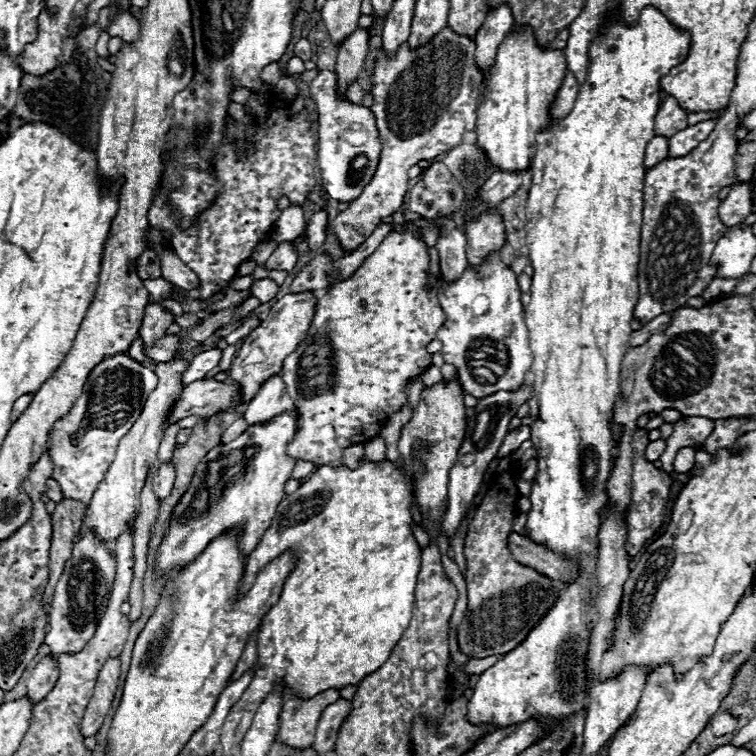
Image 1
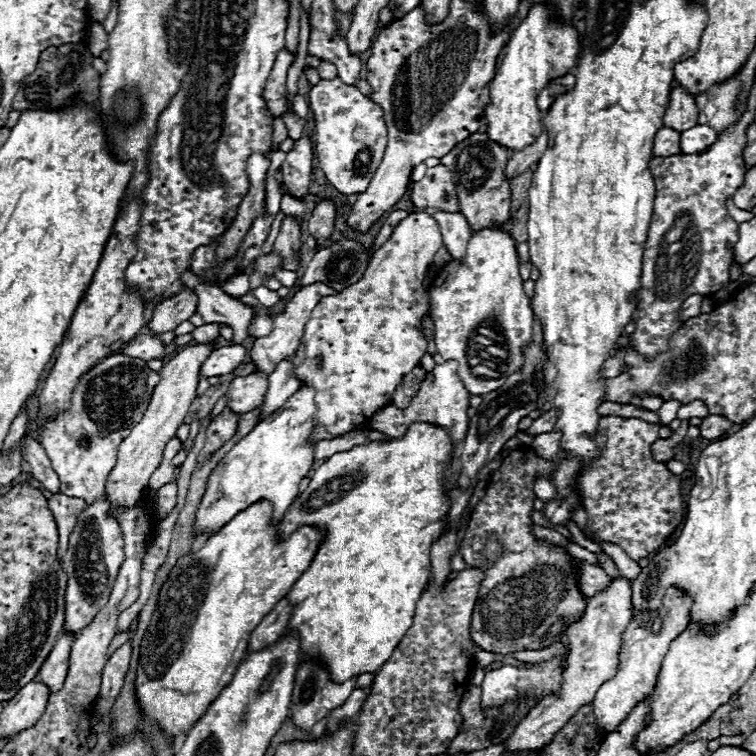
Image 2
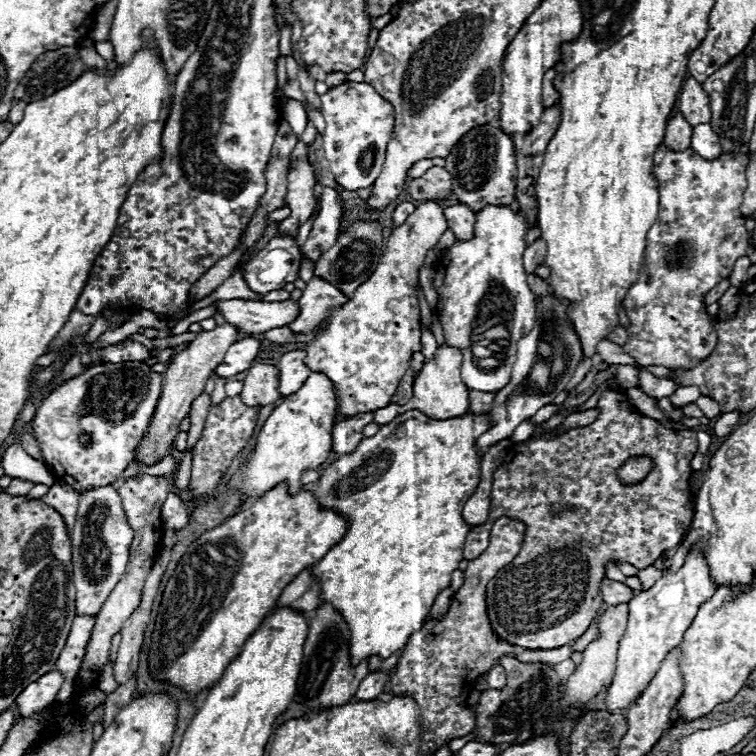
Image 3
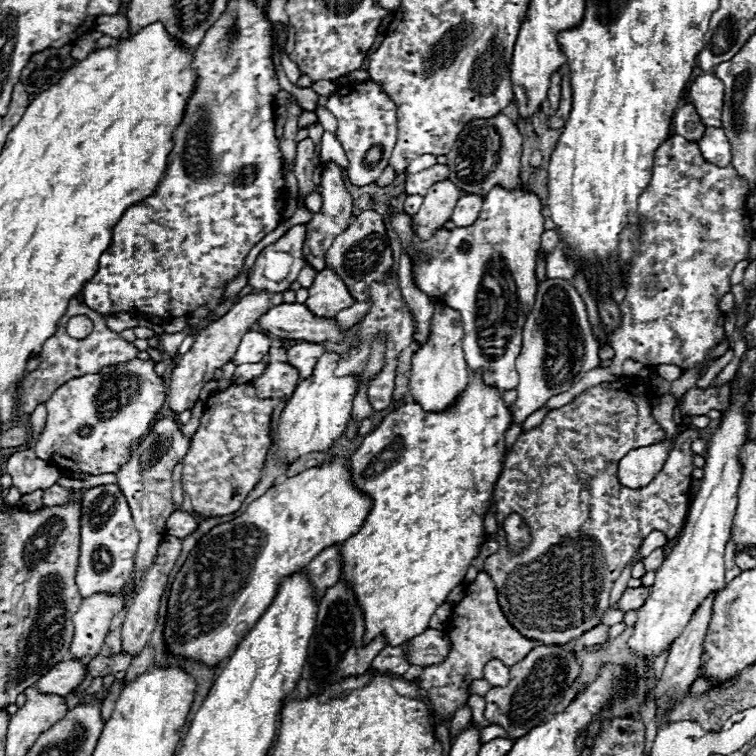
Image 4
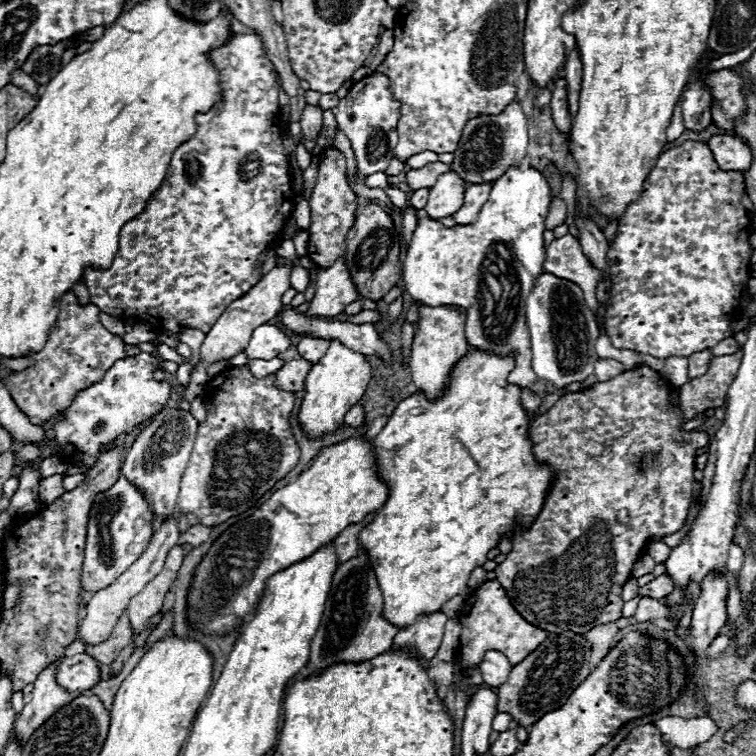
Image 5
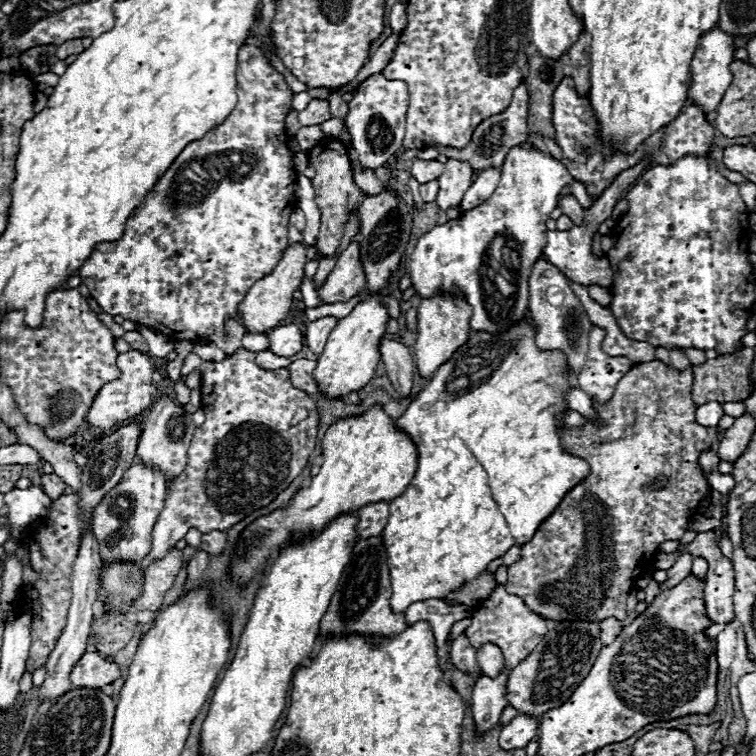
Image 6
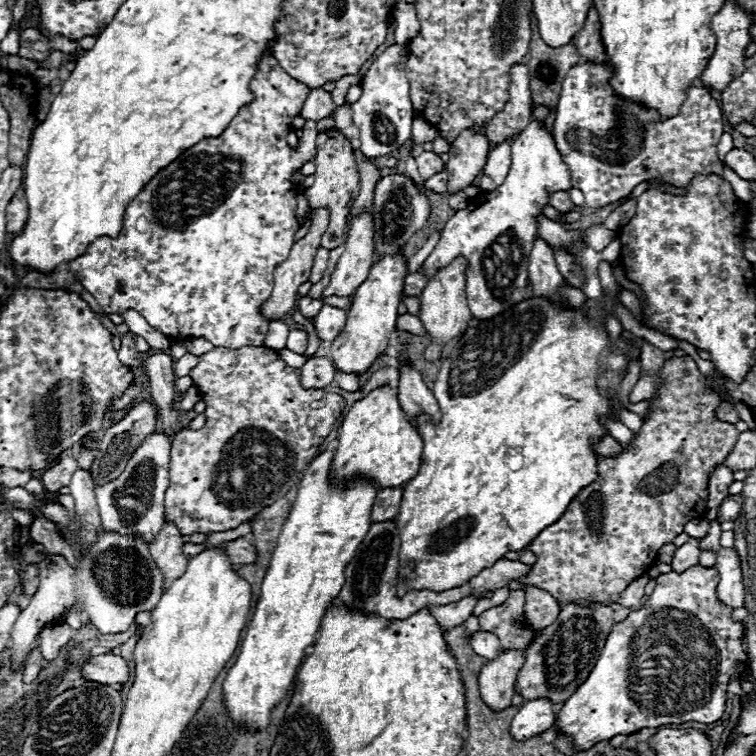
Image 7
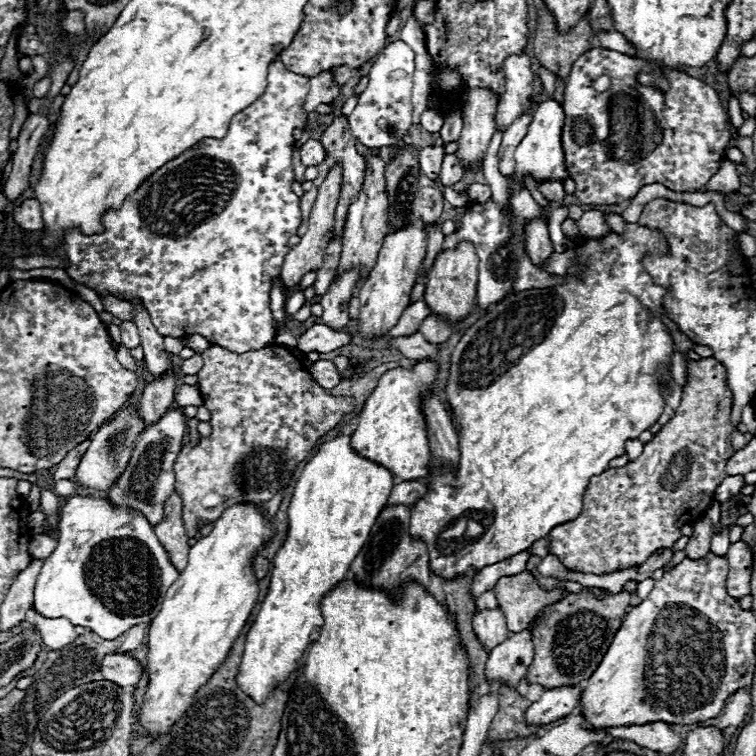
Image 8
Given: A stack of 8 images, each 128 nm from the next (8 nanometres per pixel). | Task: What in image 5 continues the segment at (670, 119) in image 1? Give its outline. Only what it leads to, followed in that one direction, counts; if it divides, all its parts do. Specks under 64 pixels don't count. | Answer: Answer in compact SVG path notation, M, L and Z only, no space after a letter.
M718 70L706 78L712 94L712 122L722 130L732 130L732 120L744 110L740 78L732 70Z

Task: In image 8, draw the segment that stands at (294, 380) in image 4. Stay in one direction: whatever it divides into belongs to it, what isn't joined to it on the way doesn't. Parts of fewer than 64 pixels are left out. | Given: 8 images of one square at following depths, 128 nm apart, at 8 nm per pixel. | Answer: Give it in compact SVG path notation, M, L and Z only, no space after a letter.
M318 360L318 362L314 362L310 366L310 374L312 374L312 380L318 386L326 388L326 390L330 390L330 388L334 388L334 386L340 384L340 374L338 374L336 366L330 360Z

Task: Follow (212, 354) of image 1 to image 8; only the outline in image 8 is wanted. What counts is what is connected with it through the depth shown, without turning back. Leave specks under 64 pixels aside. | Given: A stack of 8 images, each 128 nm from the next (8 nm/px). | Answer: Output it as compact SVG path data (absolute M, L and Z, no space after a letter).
M314 324L310 326L300 338L296 348L304 354L308 352L332 352L344 344L350 344L352 336L350 332L336 332L324 324Z

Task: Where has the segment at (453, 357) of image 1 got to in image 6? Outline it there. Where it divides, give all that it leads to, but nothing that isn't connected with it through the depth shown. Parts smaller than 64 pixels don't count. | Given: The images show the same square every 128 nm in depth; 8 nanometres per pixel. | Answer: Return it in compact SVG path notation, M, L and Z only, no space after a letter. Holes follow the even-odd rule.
M512 148L504 160L498 188L484 204L456 220L434 226L418 238L408 264L416 296L432 298L438 292L464 296L472 306L470 328L476 332L500 334L520 322L528 314L528 278L532 266L546 246L546 222L558 206L558 194L566 184L572 186L580 206L594 206L594 198L568 174L564 164L534 148ZM572 386L572 388L568 390L568 394L566 394L566 402L568 402L568 406L570 406L572 410L580 412L582 416L592 416L592 414L594 414L594 410L592 410L592 402L590 402L588 394L584 394L584 392L582 392L580 388L576 388L576 386Z

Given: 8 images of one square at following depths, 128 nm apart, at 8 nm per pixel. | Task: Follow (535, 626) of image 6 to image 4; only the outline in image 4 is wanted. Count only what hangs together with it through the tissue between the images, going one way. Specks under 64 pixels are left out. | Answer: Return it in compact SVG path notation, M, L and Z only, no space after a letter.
M484 570L478 572L476 580L466 588L464 598L452 608L452 616L444 632L450 638L448 656L440 664L424 666L422 674L414 680L418 688L426 692L430 714L438 720L450 720L466 704L470 684L484 678L484 666L490 660L496 658L510 666L522 660L522 656L536 646L534 640L526 640L508 624L496 600L496 586L490 574Z

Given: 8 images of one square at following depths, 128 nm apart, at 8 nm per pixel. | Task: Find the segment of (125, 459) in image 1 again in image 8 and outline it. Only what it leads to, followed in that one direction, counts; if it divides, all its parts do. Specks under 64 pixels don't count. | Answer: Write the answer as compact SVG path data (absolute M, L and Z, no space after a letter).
M334 166L326 180L322 182L322 186L318 188L318 198L314 202L314 208L310 212L310 222L308 222L308 232L300 238L300 242L296 246L292 246L290 254L284 258L282 270L280 270L280 282L284 284L284 288L292 290L292 286L300 284L302 276L308 272L316 272L322 266L324 260L324 250L332 238L332 226L334 226L334 210L338 204L338 194L340 194L340 184L342 184L342 170L340 166Z

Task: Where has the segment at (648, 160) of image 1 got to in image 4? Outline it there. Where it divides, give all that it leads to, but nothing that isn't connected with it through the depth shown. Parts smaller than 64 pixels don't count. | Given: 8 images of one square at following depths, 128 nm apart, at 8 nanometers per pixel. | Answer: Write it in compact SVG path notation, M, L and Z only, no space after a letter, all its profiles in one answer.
M684 104L676 110L674 122L672 122L674 134L686 138L688 142L698 142L706 130L706 126L700 122L700 116L696 114L692 104Z

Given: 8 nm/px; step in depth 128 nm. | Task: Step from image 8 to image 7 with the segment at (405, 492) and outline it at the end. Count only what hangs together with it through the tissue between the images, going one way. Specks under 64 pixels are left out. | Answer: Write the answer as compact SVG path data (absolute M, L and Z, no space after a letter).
M402 486L378 490L376 500L374 500L374 504L372 504L372 512L370 512L372 524L392 520L392 518L398 514L400 502L402 502Z

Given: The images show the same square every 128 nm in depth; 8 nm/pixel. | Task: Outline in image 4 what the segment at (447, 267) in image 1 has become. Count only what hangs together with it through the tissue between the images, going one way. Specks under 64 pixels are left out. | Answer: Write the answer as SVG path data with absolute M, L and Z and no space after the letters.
M466 194L458 200L454 212L452 212L452 222L458 226L458 228L466 228L470 224L476 222L478 214L480 214L480 208L482 208L482 198L480 196L474 196L474 194Z

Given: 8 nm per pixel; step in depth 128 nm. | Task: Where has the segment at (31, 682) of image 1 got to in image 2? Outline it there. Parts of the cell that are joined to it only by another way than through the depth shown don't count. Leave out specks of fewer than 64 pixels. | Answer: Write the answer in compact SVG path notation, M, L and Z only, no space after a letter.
M64 634L54 648L50 650L48 658L44 660L44 664L40 666L40 672L36 674L34 682L42 682L50 688L50 692L56 692L58 688L62 688L66 672L68 672L68 656L70 656L70 644L74 642L76 636Z

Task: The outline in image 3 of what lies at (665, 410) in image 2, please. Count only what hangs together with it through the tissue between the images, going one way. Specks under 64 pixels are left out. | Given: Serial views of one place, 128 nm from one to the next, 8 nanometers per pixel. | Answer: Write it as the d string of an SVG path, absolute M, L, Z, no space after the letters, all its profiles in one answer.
M678 388L672 396L670 396L670 402L674 408L682 408L690 402L696 402L700 398L700 392L698 388Z

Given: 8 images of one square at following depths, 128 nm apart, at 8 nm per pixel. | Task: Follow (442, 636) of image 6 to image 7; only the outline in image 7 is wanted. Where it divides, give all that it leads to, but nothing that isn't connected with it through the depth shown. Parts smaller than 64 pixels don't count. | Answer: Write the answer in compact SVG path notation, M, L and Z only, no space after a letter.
M464 598L460 602L454 602L454 604L444 604L444 606L426 606L430 610L430 614L436 618L436 622L440 624L442 632L450 632L452 628L460 626L462 622L466 622L472 614L472 608L476 606L478 598Z

